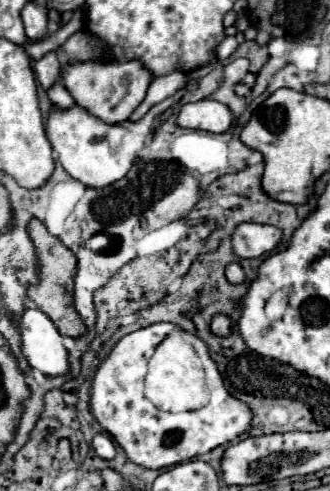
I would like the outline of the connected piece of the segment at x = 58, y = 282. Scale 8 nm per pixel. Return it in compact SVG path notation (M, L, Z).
M31 219L27 225L27 233L35 245L35 253L37 253L37 263L39 263L39 279L37 283L29 285L27 289L27 297L31 299L31 305L35 305L37 309L41 309L45 315L51 317L51 321L55 323L55 327L59 329L59 333L69 335L69 337L79 337L85 333L85 325L79 319L75 307L73 307L73 277L77 271L77 257L57 239L53 237L45 225L39 219Z

